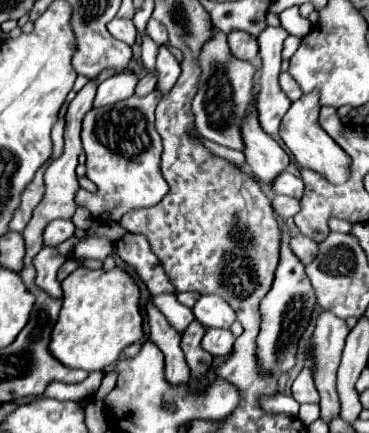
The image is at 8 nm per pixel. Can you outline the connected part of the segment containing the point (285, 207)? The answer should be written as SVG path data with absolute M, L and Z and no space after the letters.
M274 196L272 198L272 206L274 206L276 216L286 220L286 218L292 218L300 210L300 200L286 198L286 196Z

